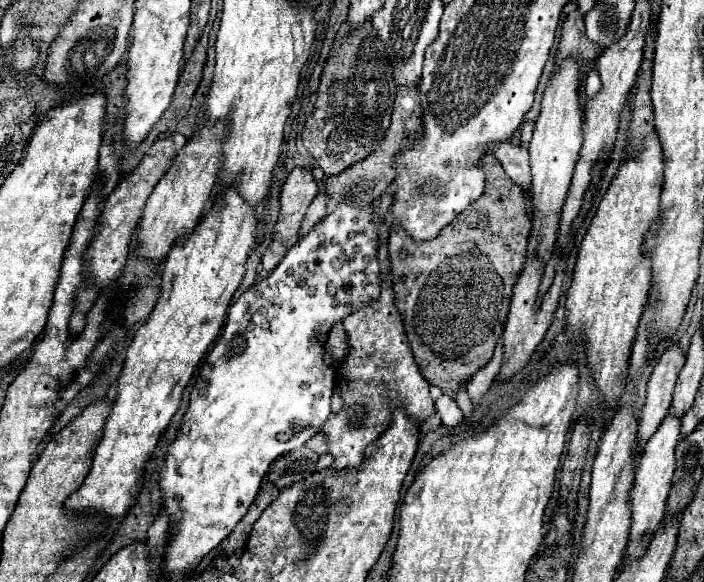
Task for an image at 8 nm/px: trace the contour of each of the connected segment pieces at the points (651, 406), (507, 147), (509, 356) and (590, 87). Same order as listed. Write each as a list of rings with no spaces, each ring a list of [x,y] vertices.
[[[671,345],[657,361],[651,381],[647,383],[647,399],[641,409],[639,417],[639,429],[637,429],[637,443],[635,443],[635,455],[641,455],[641,449],[645,449],[645,441],[657,431],[657,425],[665,419],[665,413],[669,413],[673,387],[677,381],[679,371],[683,369],[685,355],[677,345]]]
[[[505,141],[505,143],[491,145],[491,147],[489,147],[489,153],[493,153],[495,157],[499,157],[503,169],[507,171],[507,175],[509,175],[519,187],[529,189],[531,173],[529,173],[529,155],[527,155],[527,149]]]
[[[529,255],[525,261],[525,267],[519,275],[519,281],[513,287],[513,299],[511,299],[511,307],[509,307],[509,315],[507,315],[507,325],[505,325],[505,333],[503,333],[503,363],[501,363],[501,371],[495,377],[495,383],[503,383],[509,381],[519,369],[523,369],[531,355],[535,353],[537,345],[543,341],[545,331],[551,325],[555,307],[557,307],[557,299],[559,299],[559,289],[561,289],[561,279],[563,279],[563,269],[565,269],[565,259],[559,263],[557,267],[557,275],[555,281],[549,289],[549,293],[543,299],[543,305],[539,311],[535,311],[535,299],[539,293],[539,283],[541,283],[541,275],[543,275],[543,267],[541,261],[535,255]]]
[[[591,69],[587,79],[585,79],[585,91],[591,91],[591,95],[595,95],[601,89],[601,81],[599,81],[599,73],[597,69]]]

